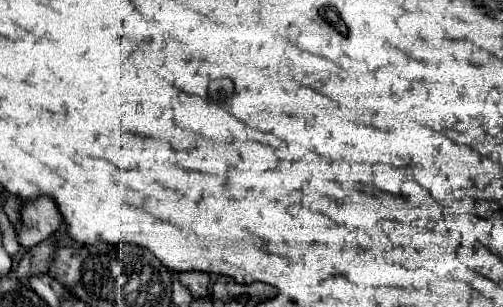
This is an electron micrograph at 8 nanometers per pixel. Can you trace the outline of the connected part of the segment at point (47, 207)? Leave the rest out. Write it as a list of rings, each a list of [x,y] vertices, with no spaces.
[[[51,198],[25,202],[21,208],[21,214],[23,214],[23,228],[17,234],[17,240],[25,248],[37,246],[61,226],[61,214]]]

